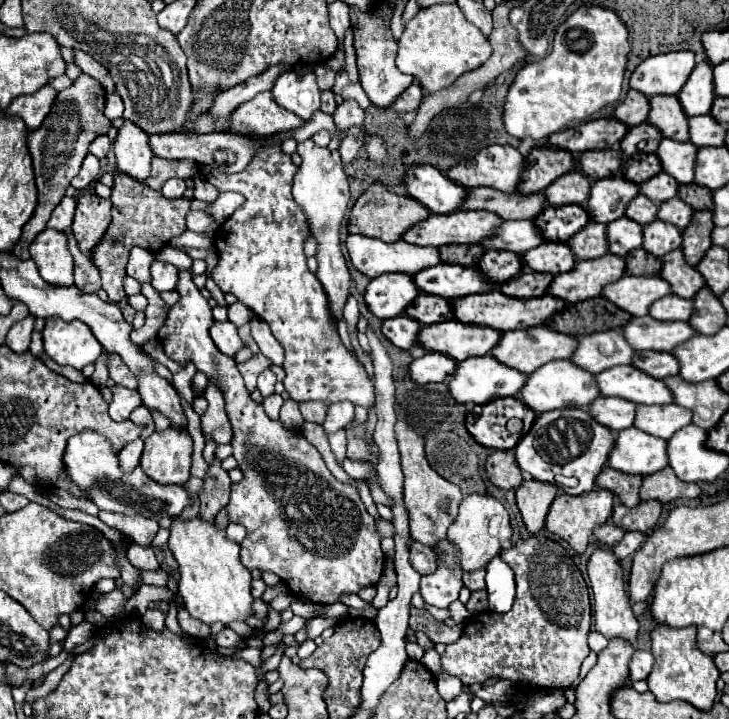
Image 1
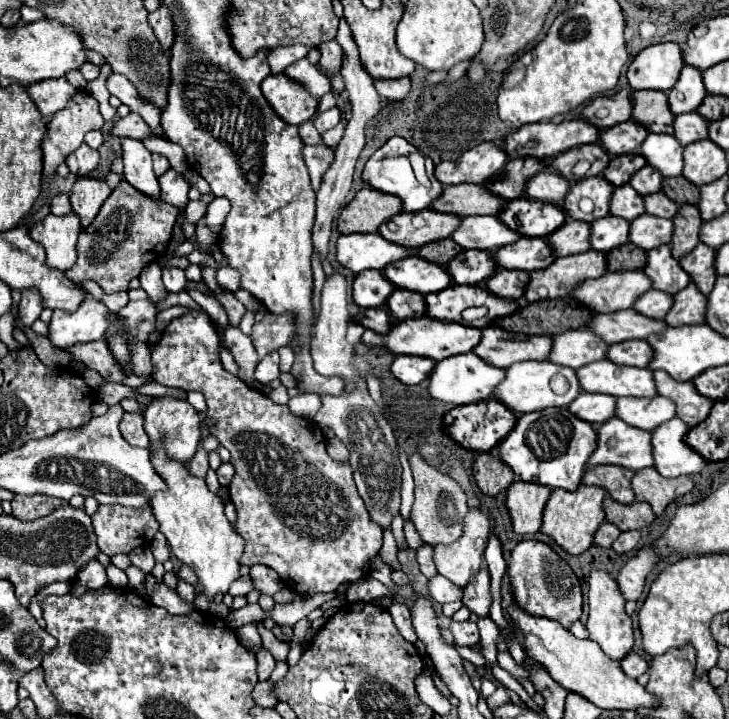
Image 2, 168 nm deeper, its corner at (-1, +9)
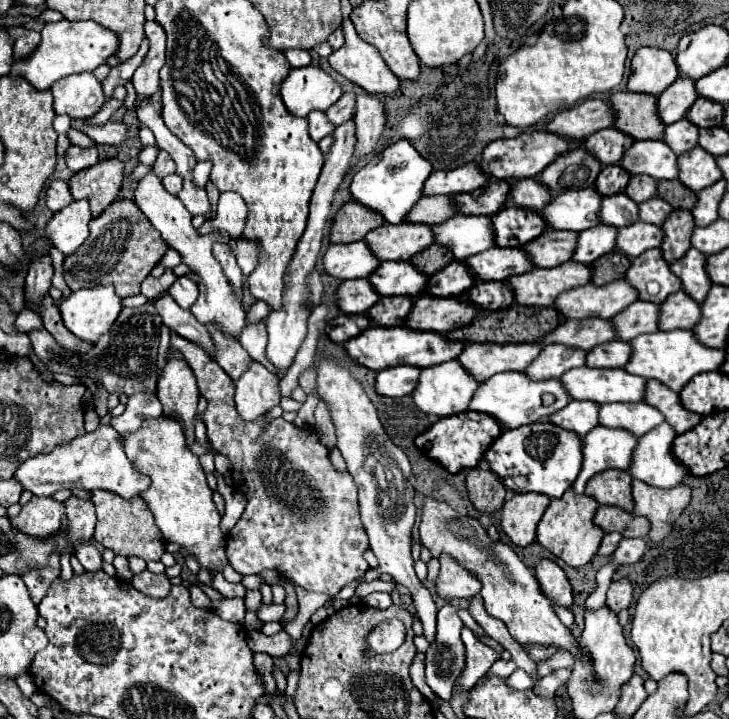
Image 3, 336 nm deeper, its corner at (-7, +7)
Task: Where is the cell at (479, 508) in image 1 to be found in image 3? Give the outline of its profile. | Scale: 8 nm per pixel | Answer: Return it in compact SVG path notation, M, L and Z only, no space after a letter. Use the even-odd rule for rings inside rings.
M440 555L440 573L436 579L436 595L444 601L472 599L480 591L480 581L462 569L448 555Z

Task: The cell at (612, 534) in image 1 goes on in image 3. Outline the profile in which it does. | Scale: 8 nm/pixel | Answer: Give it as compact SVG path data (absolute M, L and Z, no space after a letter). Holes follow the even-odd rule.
M606 533L602 543L600 543L600 549L598 549L598 555L612 555L620 543L622 535L620 533Z

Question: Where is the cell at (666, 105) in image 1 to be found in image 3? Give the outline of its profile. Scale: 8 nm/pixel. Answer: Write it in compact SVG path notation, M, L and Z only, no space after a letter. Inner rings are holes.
M612 93L612 111L616 113L616 129L632 139L662 139L664 125L656 111L656 97L646 93Z

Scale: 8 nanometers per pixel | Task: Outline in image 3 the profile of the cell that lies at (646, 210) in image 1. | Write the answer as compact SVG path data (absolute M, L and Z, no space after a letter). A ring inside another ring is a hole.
M624 193L602 197L600 221L604 225L612 225L618 229L632 225L638 221L638 205L632 199L628 199L628 195Z

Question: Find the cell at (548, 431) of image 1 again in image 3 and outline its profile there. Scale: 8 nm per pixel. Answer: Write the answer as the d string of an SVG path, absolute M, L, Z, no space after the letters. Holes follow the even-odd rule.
M550 421L532 423L532 427L518 427L516 431L504 431L484 453L490 471L498 475L502 485L516 493L542 493L550 499L560 499L566 489L572 487L582 467L582 443L572 431L552 425ZM516 477L526 477L526 485L518 485Z

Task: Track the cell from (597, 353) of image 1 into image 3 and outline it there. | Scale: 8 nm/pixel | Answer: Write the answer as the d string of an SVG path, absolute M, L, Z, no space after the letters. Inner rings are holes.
M546 345L540 355L524 369L524 375L532 381L544 381L544 379L558 379L564 371L582 367L584 365L586 351L566 347L566 345Z

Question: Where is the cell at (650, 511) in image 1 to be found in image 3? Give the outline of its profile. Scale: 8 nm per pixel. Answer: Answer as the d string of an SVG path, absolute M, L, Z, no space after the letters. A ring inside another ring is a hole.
M608 505L596 509L594 523L598 523L604 533L618 531L622 537L646 537L650 531L650 523L646 517L638 517L634 513L626 513L624 509Z

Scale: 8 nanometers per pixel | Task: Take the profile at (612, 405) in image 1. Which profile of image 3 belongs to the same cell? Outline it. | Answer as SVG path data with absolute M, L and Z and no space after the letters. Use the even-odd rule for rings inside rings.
M570 401L566 407L550 415L550 423L564 427L568 431L576 431L576 435L586 435L598 425L598 407L592 401Z

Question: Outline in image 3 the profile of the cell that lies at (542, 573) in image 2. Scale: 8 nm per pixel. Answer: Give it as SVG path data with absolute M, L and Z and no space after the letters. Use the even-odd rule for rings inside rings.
M542 559L534 571L542 593L552 599L560 607L572 605L572 587L564 575L564 571L550 559Z

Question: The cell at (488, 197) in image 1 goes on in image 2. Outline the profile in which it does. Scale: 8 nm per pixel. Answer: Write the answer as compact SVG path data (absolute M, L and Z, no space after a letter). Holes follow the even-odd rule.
M454 185L444 187L442 195L432 203L432 209L442 213L458 213L462 217L466 215L498 215L502 211L502 205L508 201L498 201L498 197L490 197L486 193L484 185Z

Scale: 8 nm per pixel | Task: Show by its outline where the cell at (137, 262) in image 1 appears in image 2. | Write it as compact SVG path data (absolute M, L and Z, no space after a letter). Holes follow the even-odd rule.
M152 261L152 265L146 265L146 269L142 269L140 273L140 287L148 293L150 301L160 301L164 295L166 295L166 289L162 285L162 279L160 279L160 263L158 261Z

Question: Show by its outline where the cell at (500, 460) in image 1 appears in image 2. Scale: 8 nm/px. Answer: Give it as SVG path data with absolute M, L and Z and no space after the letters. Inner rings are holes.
M480 453L474 459L474 479L482 493L486 495L498 495L514 481L514 471L504 465L500 457L494 457L490 453Z

